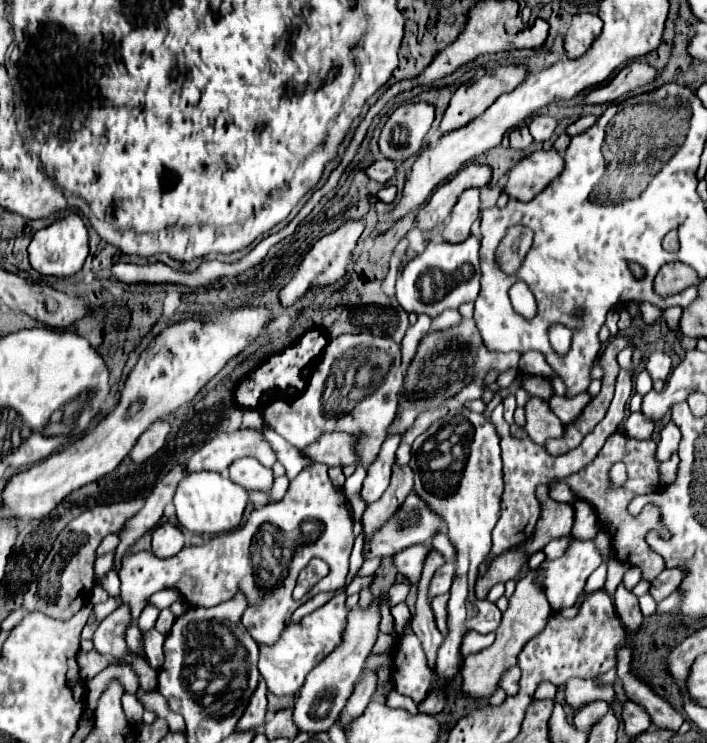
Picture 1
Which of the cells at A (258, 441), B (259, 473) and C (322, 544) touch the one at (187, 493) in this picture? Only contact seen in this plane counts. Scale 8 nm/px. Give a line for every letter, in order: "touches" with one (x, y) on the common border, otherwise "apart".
A: touches (207, 470)
B: touches (236, 483)
C: touches (223, 532)

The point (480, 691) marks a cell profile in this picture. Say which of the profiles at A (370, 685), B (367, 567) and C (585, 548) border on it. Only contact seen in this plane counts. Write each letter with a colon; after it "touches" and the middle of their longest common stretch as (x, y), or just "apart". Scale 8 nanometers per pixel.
A: apart
B: apart
C: touches (542, 591)

